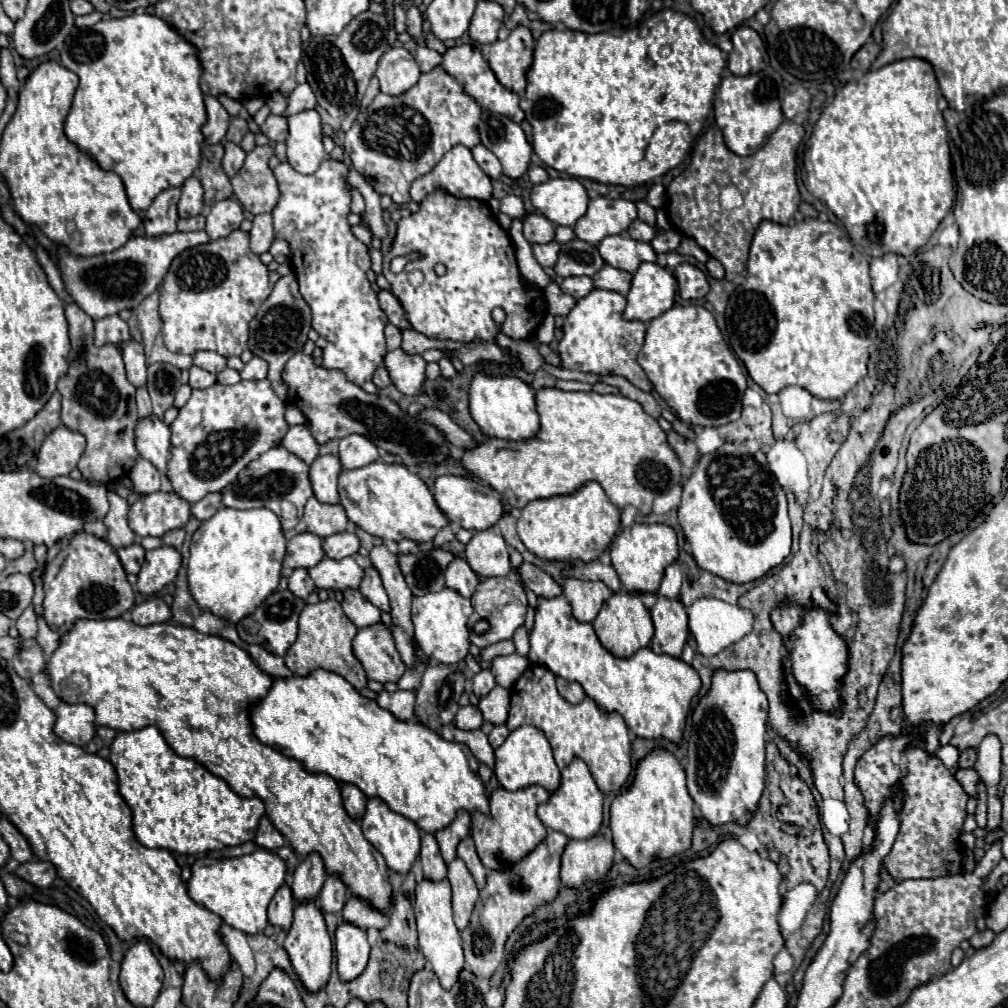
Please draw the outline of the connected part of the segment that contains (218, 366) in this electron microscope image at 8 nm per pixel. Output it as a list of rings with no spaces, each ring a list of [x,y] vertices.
[[[196,352],[194,354],[194,364],[208,370],[208,372],[222,372],[226,368],[226,358],[220,356],[218,352]]]

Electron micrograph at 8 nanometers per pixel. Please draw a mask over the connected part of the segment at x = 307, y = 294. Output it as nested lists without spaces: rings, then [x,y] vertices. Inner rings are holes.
[[[326,158],[314,174],[300,174],[290,164],[278,164],[274,176],[280,188],[280,200],[272,212],[274,234],[280,240],[286,240],[290,246],[290,264],[300,284],[300,294],[312,308],[312,328],[326,338],[328,346],[324,348],[324,368],[336,368],[346,374],[346,378],[358,386],[372,380],[374,370],[382,364],[386,356],[386,336],[384,328],[388,324],[386,312],[380,308],[378,294],[372,290],[366,272],[370,270],[370,252],[362,244],[348,224],[352,188],[348,188],[348,166],[342,160]]]

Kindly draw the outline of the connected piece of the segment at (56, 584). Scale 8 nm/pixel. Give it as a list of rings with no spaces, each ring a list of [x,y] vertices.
[[[84,530],[76,532],[66,548],[46,564],[44,594],[44,618],[58,634],[68,632],[76,618],[116,618],[134,606],[134,592],[116,550],[106,540]]]

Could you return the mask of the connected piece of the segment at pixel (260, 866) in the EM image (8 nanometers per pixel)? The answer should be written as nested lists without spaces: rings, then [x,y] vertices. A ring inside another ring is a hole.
[[[264,848],[240,858],[214,860],[210,856],[198,858],[192,864],[192,876],[188,880],[188,894],[194,902],[202,904],[210,912],[218,914],[224,924],[242,930],[244,934],[260,934],[268,924],[268,904],[276,890],[284,884],[286,866],[284,860]]]

